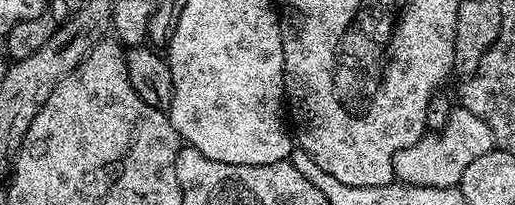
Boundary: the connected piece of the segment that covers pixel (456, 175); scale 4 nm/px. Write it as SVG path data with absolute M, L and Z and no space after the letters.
M457 106L441 131L424 134L410 149L402 149L402 153L396 155L395 178L409 187L455 187L466 168L493 149L490 125L486 125L482 117L474 117L465 107Z

